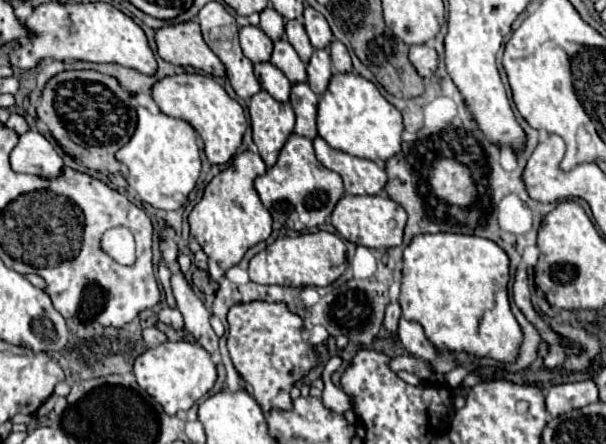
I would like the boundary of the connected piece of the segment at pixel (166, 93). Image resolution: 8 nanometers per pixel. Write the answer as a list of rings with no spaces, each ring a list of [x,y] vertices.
[[[201,73],[167,75],[151,87],[151,97],[165,115],[185,119],[193,125],[193,129],[205,143],[205,155],[211,163],[225,165],[233,159],[247,129],[247,119],[243,107],[235,99],[231,99],[213,77]]]

